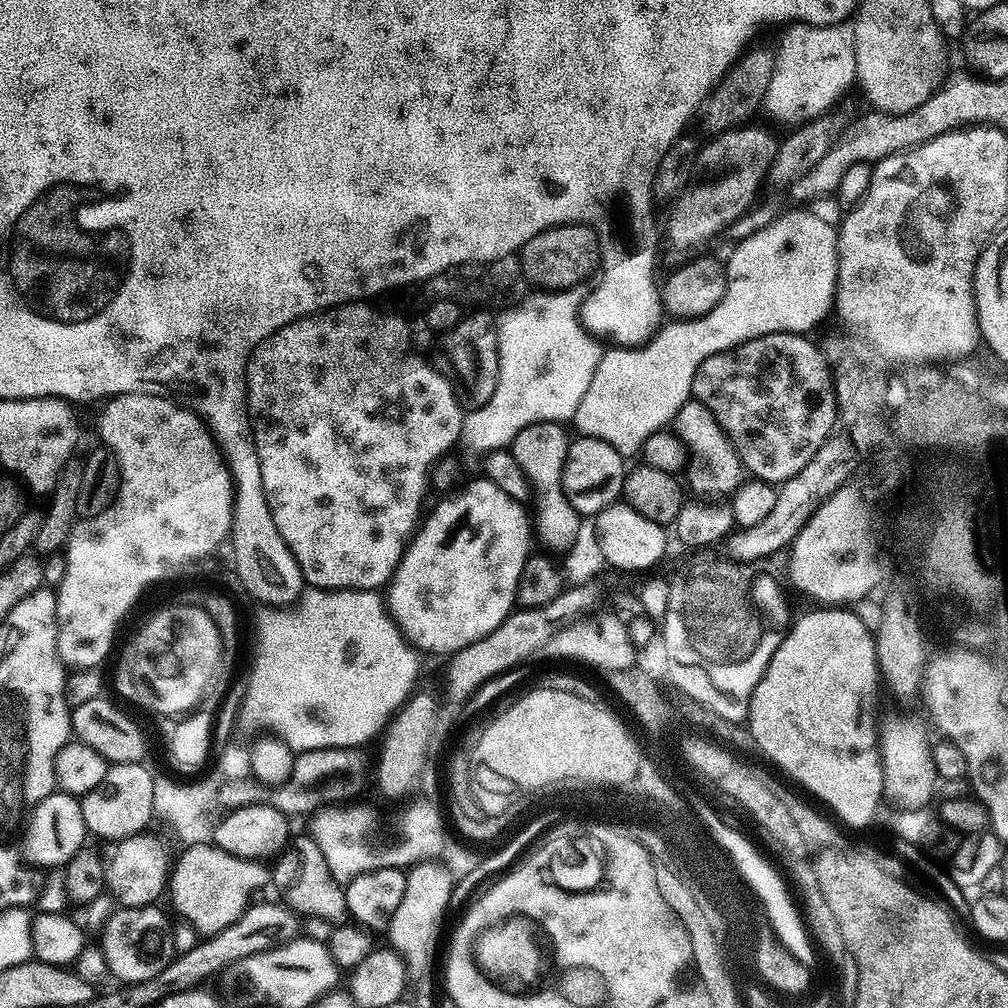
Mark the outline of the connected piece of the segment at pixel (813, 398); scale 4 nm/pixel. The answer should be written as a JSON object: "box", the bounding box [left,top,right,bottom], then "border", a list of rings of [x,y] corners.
{"box":[692,332,838,486],"border":[[[775,332],[750,338],[730,350],[722,350],[706,358],[692,379],[692,396],[699,404],[706,406],[710,414],[714,414],[718,426],[722,426],[736,447],[745,469],[755,479],[765,480],[773,486],[797,476],[831,437],[831,430],[838,422],[831,369],[821,349],[808,339],[807,335],[799,332]]]}

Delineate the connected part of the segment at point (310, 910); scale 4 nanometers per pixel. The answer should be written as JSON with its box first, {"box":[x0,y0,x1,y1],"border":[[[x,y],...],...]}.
{"box":[270,835,346,922],"border":[[[293,835],[286,847],[275,857],[276,869],[270,872],[270,880],[280,891],[279,899],[301,917],[317,916],[333,922],[340,922],[346,916],[344,889],[332,879],[332,872],[326,866],[322,850],[312,840],[311,835]]]}

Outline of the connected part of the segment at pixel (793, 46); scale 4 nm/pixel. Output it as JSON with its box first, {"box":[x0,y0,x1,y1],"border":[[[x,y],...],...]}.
{"box":[767,21,856,119],"border":[[[797,21],[789,25],[786,38],[779,45],[774,75],[767,87],[767,99],[772,102],[773,110],[780,116],[790,117],[794,110],[798,111],[799,119],[812,119],[818,115],[827,113],[836,99],[838,99],[856,77],[856,44],[855,29],[847,23],[841,22],[834,25],[809,24],[805,21]]]}

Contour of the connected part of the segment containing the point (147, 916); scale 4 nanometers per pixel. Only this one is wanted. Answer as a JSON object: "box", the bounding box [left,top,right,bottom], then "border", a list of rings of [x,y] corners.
{"box":[98,904,173,986],"border":[[[147,904],[141,908],[120,906],[113,911],[99,933],[98,946],[106,954],[106,962],[117,981],[125,980],[128,986],[144,984],[173,960],[172,930],[173,925],[156,904]]]}

